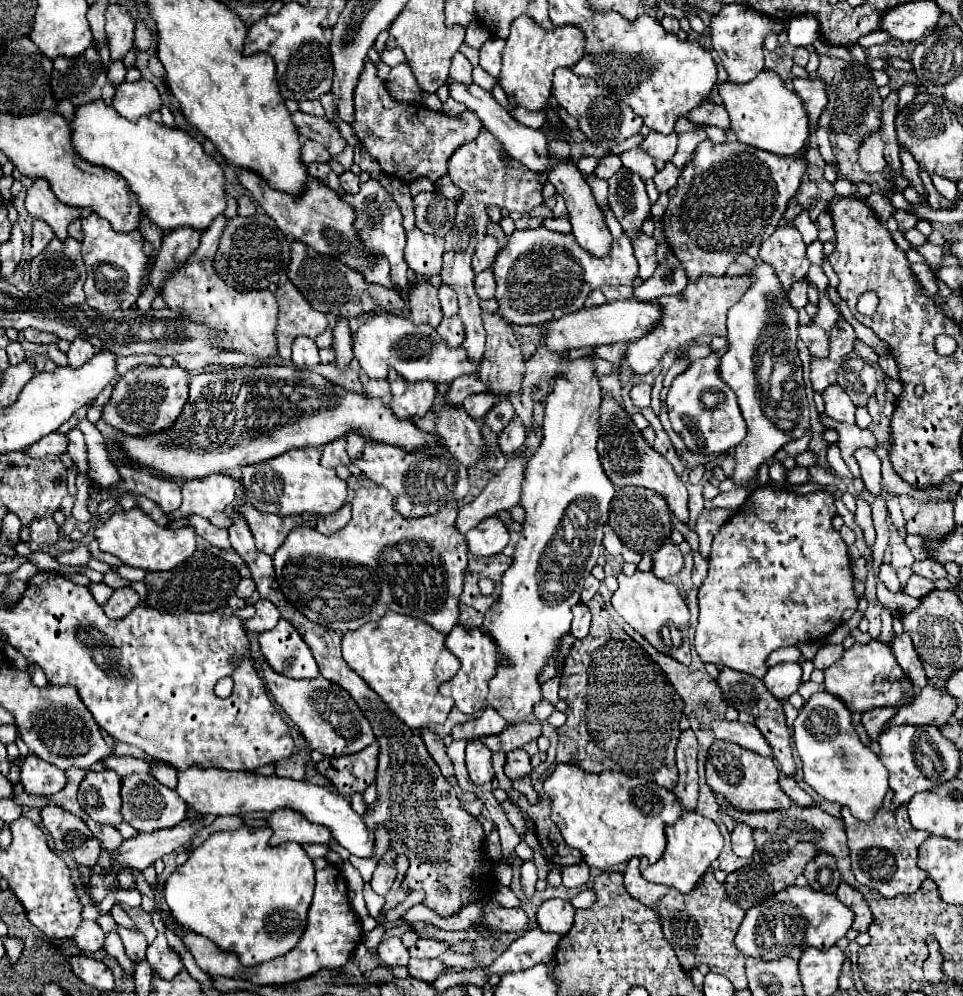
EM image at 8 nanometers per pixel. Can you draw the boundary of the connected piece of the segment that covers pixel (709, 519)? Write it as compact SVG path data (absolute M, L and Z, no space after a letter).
M703 509L701 511L695 531L699 535L699 551L701 551L703 559L707 559L707 555L709 555L713 535L731 517L733 517L733 509Z

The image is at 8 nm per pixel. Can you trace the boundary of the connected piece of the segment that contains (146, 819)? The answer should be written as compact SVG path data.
M127 775L123 777L121 785L121 797L123 797L123 821L133 825L137 831L155 831L163 827L175 827L181 823L183 817L187 817L187 805L175 795L175 789L169 789L161 783L157 783L151 775Z

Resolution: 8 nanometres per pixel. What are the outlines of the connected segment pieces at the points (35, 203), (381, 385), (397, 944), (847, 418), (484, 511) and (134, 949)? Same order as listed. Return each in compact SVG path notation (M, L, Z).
M35 179L35 183L27 189L25 209L31 217L45 221L59 239L67 239L69 223L81 217L79 207L69 207L55 197L47 179Z
M361 369L361 371L359 371L359 381L361 381L363 391L365 391L367 397L371 397L371 399L377 397L377 399L381 399L385 407L391 405L391 397L393 397L393 395L391 395L391 391L389 391L389 381L387 381L387 379L367 379L365 371Z
M389 937L389 939L383 939L379 943L379 959L385 963L385 965L391 965L391 967L397 967L397 965L407 965L409 963L409 951L407 947L401 943L399 937Z
M837 383L823 391L823 401L825 413L829 417L843 423L855 423L855 405L851 403L851 399L847 399L847 393Z
M517 455L507 461L507 465L489 481L477 499L459 507L455 529L461 535L467 535L477 527L485 517L497 515L499 511L509 511L521 503L523 481L525 481L527 457Z
M117 925L115 931L119 933L119 937L121 937L123 945L125 945L127 957L129 957L131 961L135 961L135 963L143 961L143 959L145 959L145 949L147 949L147 941L145 941L143 933L141 933L141 931L129 931L129 929L123 927L123 925Z

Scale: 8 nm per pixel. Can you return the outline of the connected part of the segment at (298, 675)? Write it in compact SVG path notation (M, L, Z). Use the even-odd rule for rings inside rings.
M279 619L275 629L263 631L263 635L259 635L259 645L263 657L281 675L295 679L313 679L319 675L307 643L289 621Z

